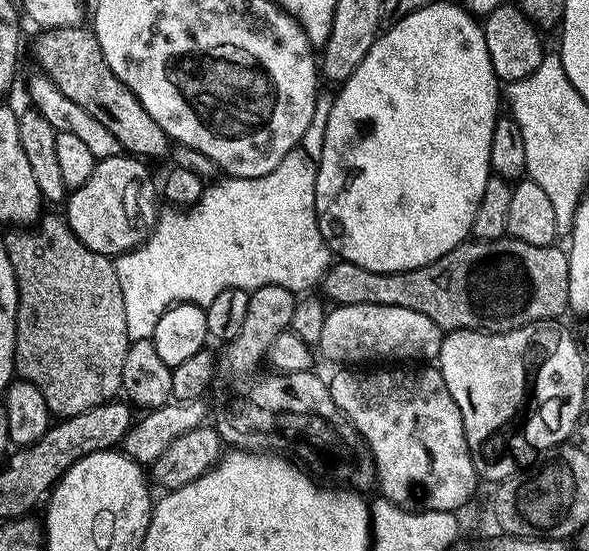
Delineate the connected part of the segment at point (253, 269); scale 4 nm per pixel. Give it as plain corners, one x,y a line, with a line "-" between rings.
298,147
292,149
287,155
283,155
281,162
271,171
267,171
267,175
259,175
258,177
226,176
224,179
214,180
192,207
166,208
166,213
164,210
158,216
157,222
153,224
152,229
149,230
149,236
140,245
136,245
136,247
129,250
128,253
120,254
115,261
117,274
119,275
119,287
123,291
123,307
127,311
127,335
130,341
150,340
155,331
155,323
159,323
163,311
167,311
171,306
182,305
186,301
192,305
207,307
211,303
211,299
215,299
215,295
219,295
219,291
227,291
228,289
252,291
259,287
274,285
275,287
287,287
293,294
297,295
302,291
312,290
309,289
312,285
320,286
325,280
326,271
329,270
331,254
329,245
323,239
317,222
317,212
315,211
316,182
317,161
314,158
309,158
309,153
305,150
305,147

